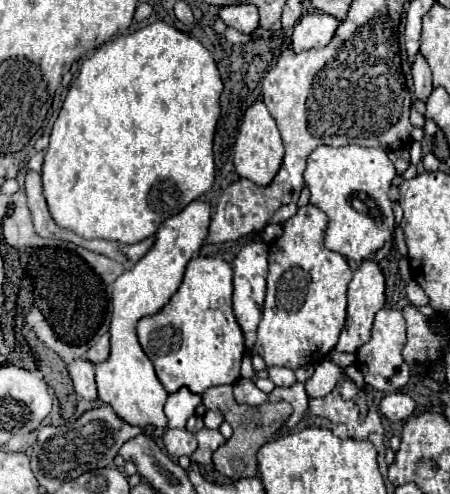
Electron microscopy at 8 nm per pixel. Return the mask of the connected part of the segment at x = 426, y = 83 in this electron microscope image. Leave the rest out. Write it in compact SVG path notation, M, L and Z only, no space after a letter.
M416 56L412 66L412 78L414 78L414 94L418 100L426 102L432 92L432 72L424 60L424 56Z

